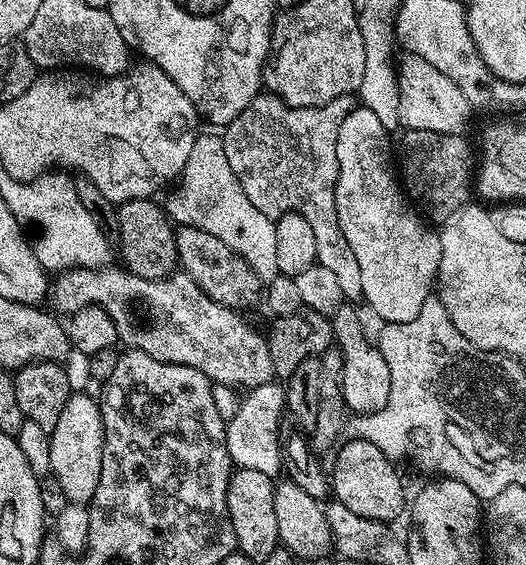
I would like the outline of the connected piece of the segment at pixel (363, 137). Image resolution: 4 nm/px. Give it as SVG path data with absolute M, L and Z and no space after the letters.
M360 104L348 113L346 120L342 120L342 128L338 128L336 141L338 224L342 228L342 236L346 236L354 257L358 259L358 269L362 275L363 301L368 302L369 308L384 324L409 322L414 320L414 316L418 316L418 312L422 312L422 304L426 304L426 300L433 297L438 264L442 260L439 233L413 209L398 181L397 171L396 174L392 171L392 142L388 138L391 138L390 131L382 128L378 116L374 116L370 108Z

